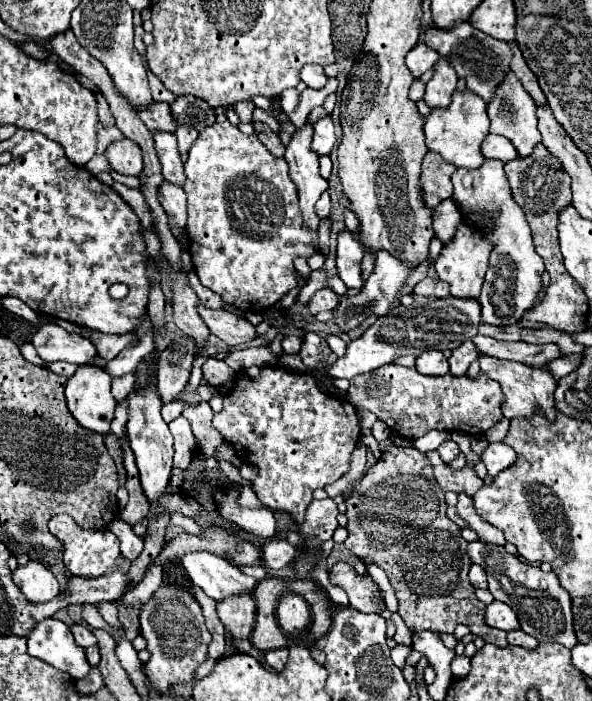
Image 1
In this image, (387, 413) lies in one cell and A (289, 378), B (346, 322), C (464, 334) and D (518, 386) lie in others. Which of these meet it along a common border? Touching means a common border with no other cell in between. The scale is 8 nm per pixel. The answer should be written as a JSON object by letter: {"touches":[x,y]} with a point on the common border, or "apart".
{"A":{"touches":[351,403]},"B":"apart","C":{"touches":[372,370]},"D":{"touches":[500,389]}}

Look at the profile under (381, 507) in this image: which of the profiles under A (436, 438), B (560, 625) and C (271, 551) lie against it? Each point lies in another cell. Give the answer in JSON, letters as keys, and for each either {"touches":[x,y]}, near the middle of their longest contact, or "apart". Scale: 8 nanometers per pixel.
{"A":{"touches":[418,450]},"B":{"touches":[468,554]},"C":"apart"}

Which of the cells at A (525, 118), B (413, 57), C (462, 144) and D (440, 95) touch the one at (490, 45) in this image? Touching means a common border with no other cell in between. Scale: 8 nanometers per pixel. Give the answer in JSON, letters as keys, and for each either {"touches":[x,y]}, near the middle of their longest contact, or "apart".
{"A":{"touches":[499,87]},"B":{"touches":[431,48]},"C":{"touches":[477,94]},"D":{"touches":[451,66]}}

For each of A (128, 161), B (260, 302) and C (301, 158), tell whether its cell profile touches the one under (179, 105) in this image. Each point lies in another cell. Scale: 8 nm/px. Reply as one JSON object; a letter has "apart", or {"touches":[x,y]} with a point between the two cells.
{"A":"apart","B":{"touches":[208,126]},"C":"apart"}

